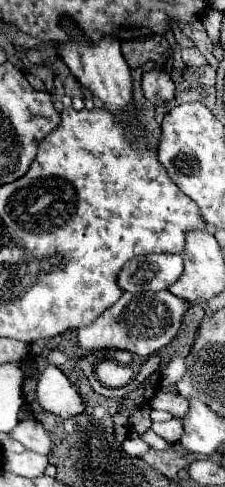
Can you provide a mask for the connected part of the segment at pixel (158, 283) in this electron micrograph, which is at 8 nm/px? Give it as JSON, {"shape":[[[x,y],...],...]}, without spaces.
{"shape":[[[145,255],[125,263],[119,273],[119,287],[129,293],[163,291],[183,273],[183,255]]]}

